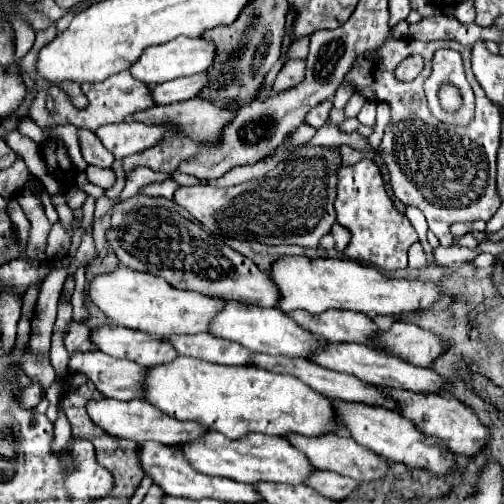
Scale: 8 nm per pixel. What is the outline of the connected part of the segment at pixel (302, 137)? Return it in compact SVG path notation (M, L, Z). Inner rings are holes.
M302 124L300 128L296 128L296 132L294 132L294 136L292 136L292 146L296 148L296 146L302 146L302 144L310 142L314 134L316 134L316 130L314 130L312 126L308 126L308 124Z

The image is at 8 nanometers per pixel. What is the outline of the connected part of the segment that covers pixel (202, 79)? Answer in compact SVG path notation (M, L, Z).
M194 74L188 78L176 78L176 80L152 86L152 96L154 96L156 104L184 102L184 100L198 96L208 82L210 82L208 74Z

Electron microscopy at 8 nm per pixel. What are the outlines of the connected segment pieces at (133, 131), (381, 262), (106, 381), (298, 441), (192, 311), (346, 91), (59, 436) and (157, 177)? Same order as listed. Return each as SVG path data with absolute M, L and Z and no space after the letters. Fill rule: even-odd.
M130 120L130 122L102 126L96 130L96 136L114 154L114 158L126 158L130 154L152 148L168 132L170 128L166 126L148 126Z
M362 160L352 168L340 168L338 172L338 198L336 220L352 232L352 240L344 254L350 260L376 266L380 270L400 270L408 266L408 248L418 242L418 234L406 216L398 214L392 200L386 196L378 168L370 160Z
M76 352L68 368L72 372L86 374L96 388L114 400L140 400L144 398L142 386L148 370L130 360L118 360L104 352Z
M290 434L286 436L292 446L296 446L300 452L304 452L310 460L310 464L318 470L332 470L336 474L342 474L342 476L350 476L350 478L356 478L360 482L374 482L374 480L380 480L384 478L386 470L388 470L388 462L386 458L378 456L376 452L360 446L358 442L354 442L350 436L338 436L338 434L324 434L324 436L318 436L318 438L308 438L308 436L296 436L296 434Z
M126 266L116 268L112 274L104 274L92 280L90 300L108 316L116 326L148 332L158 338L170 338L174 334L200 334L208 332L210 320L224 308L224 300L216 300L206 294L172 288L164 278L146 272L136 272Z
M344 82L344 84L338 88L338 92L334 94L334 108L344 108L352 94L354 94L354 90Z
M60 412L58 414L58 420L56 420L56 424L54 424L54 440L52 440L52 452L60 452L60 450L64 450L64 446L68 444L68 440L70 440L70 424L68 424L68 420L66 420L66 416Z
M134 168L134 172L130 172L130 174L126 176L126 186L124 186L122 194L120 194L120 200L130 198L130 196L136 196L138 190L140 190L142 186L146 186L146 184L164 182L164 180L168 180L168 178L170 178L170 176L164 174L164 172L154 172L154 170L150 170L150 168Z

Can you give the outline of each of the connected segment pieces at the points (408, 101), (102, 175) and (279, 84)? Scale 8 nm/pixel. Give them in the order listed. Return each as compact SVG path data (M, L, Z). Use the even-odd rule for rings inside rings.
M388 38L380 50L376 50L376 54L366 52L360 54L354 60L354 66L350 68L346 82L358 92L362 94L366 100L372 102L384 102L390 106L390 124L384 130L384 138L382 144L378 148L388 172L390 172L390 184L392 190L396 194L398 200L402 200L406 206L414 206L418 210L422 210L422 214L426 216L428 228L436 234L436 238L440 240L440 246L452 246L454 244L454 236L450 234L450 226L454 222L474 222L474 220L484 220L488 222L494 212L500 206L500 196L496 196L496 152L500 146L500 108L486 98L484 90L480 88L480 84L476 82L472 68L470 68L470 48L456 44L456 42L418 42L418 40L396 40L396 38ZM438 48L452 48L456 52L462 54L462 62L464 62L464 72L466 78L474 90L476 102L474 102L474 118L470 120L468 126L456 126L450 128L448 124L436 120L426 104L426 96L424 96L424 80L430 76L432 72L432 56ZM404 54L420 54L426 60L424 72L412 80L412 82L398 82L394 78L394 68L404 60Z
M88 166L86 170L86 178L90 184L102 186L104 190L110 188L114 184L114 172L110 168L96 168L96 166Z
M290 60L290 62L286 62L286 66L278 72L276 82L272 84L272 90L294 88L298 84L298 80L302 80L302 76L304 76L304 68L306 68L304 60Z

